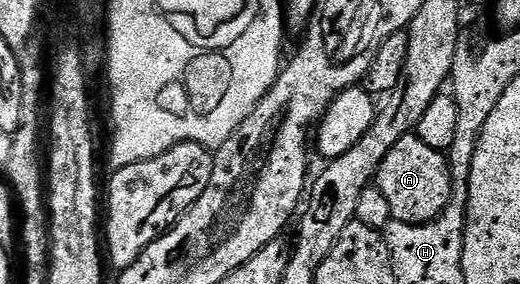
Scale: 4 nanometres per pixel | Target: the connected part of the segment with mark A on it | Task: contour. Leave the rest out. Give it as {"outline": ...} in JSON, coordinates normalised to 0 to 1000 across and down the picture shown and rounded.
{"outline":[[[788,472],[737,556],[721,648],[744,697],[756,771],[787,796],[815,796],[840,771],[862,725],[871,690],[871,599],[858,539],[821,514],[800,472]]]}

